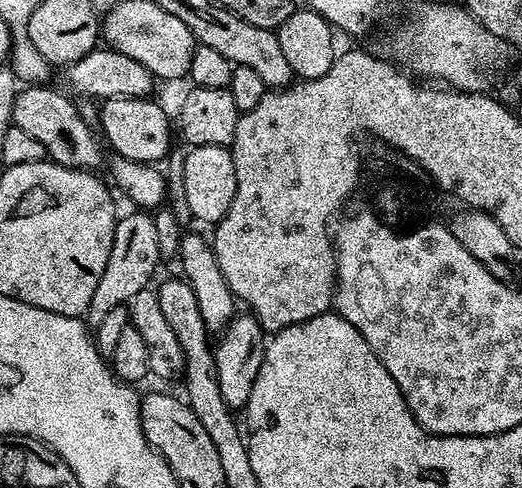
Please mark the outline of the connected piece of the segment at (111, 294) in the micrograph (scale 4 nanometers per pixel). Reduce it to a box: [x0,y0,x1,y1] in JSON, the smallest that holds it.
[87,211,163,327]

